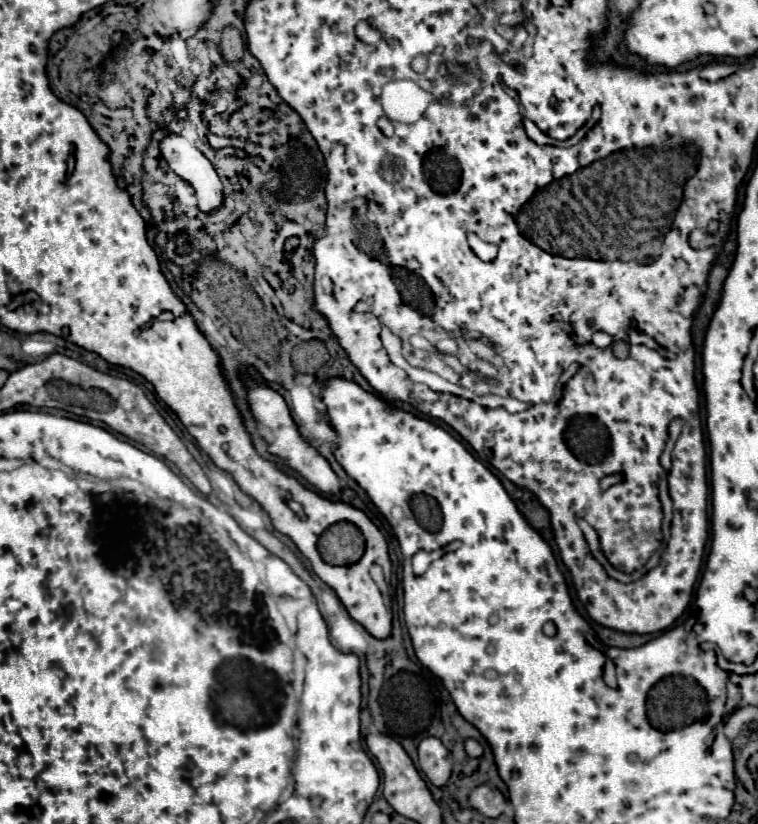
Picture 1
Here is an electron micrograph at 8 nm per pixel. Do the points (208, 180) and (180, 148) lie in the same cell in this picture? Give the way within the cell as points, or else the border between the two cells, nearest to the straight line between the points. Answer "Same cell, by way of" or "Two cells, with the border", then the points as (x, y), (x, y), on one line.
Same cell, by way of (192, 164)

